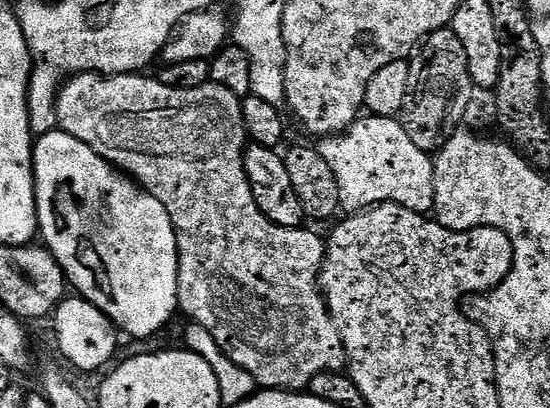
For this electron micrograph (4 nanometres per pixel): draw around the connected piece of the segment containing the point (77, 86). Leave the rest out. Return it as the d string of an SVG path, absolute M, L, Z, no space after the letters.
M144 73L136 74L75 74L72 75L57 91L57 126L63 132L75 136L75 140L83 140L96 154L103 156L118 170L129 175L138 186L142 186L163 208L167 208L167 216L171 216L171 224L177 237L177 304L180 313L186 314L190 323L197 323L211 332L216 344L235 364L249 372L257 381L261 390L288 390L290 392L304 391L315 376L325 370L341 372L346 369L345 349L329 315L325 303L325 295L321 292L321 265L325 259L326 239L312 234L306 228L283 228L267 216L261 214L259 204L255 204L255 196L251 192L251 184L245 171L245 147L247 135L243 124L241 98L222 86L216 86L212 80L205 82L199 88L167 88L160 77L144 78Z

